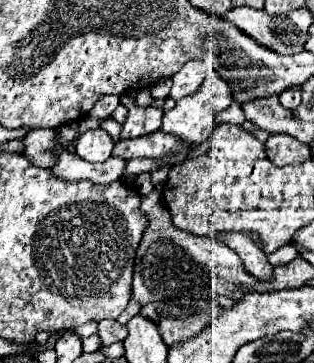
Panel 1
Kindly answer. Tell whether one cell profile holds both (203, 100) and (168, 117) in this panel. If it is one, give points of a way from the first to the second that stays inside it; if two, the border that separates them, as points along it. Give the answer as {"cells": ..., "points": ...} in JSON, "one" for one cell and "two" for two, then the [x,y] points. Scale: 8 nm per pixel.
{"cells":"one","points":[[179,114]]}

